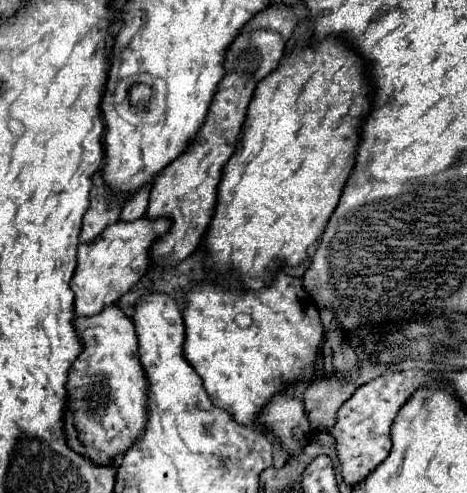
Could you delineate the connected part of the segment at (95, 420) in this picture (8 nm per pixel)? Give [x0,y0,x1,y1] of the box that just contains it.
[65,305,147,465]

